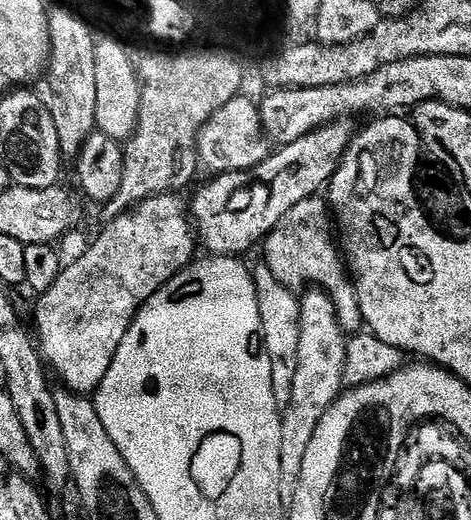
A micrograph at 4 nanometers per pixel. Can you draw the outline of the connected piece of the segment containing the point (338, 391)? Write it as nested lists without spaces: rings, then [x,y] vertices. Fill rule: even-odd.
[[[309,289],[300,296],[301,332],[297,358],[293,367],[293,388],[289,391],[289,415],[284,416],[286,432],[312,432],[323,413],[342,394],[346,336],[338,325],[337,314],[329,296],[317,289]]]

